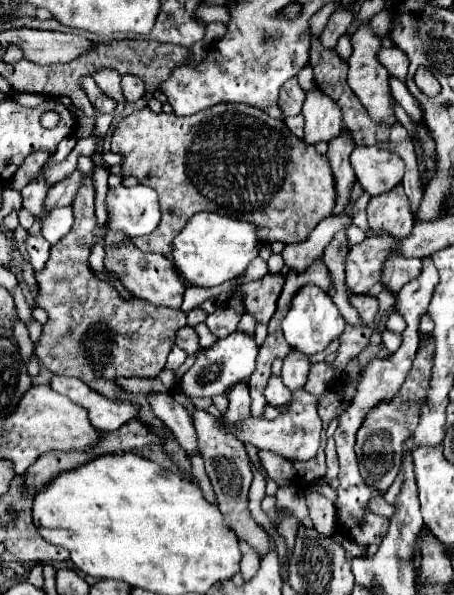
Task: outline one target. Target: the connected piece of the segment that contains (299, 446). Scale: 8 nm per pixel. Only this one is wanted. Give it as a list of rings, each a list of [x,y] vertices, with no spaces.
[[[304,389],[292,391],[292,399],[286,405],[284,413],[276,419],[248,419],[242,423],[244,431],[234,431],[242,443],[252,443],[258,449],[268,449],[276,455],[282,455],[288,461],[304,461],[312,459],[320,447],[320,431],[322,431],[322,421],[318,417],[318,399],[310,395]]]

